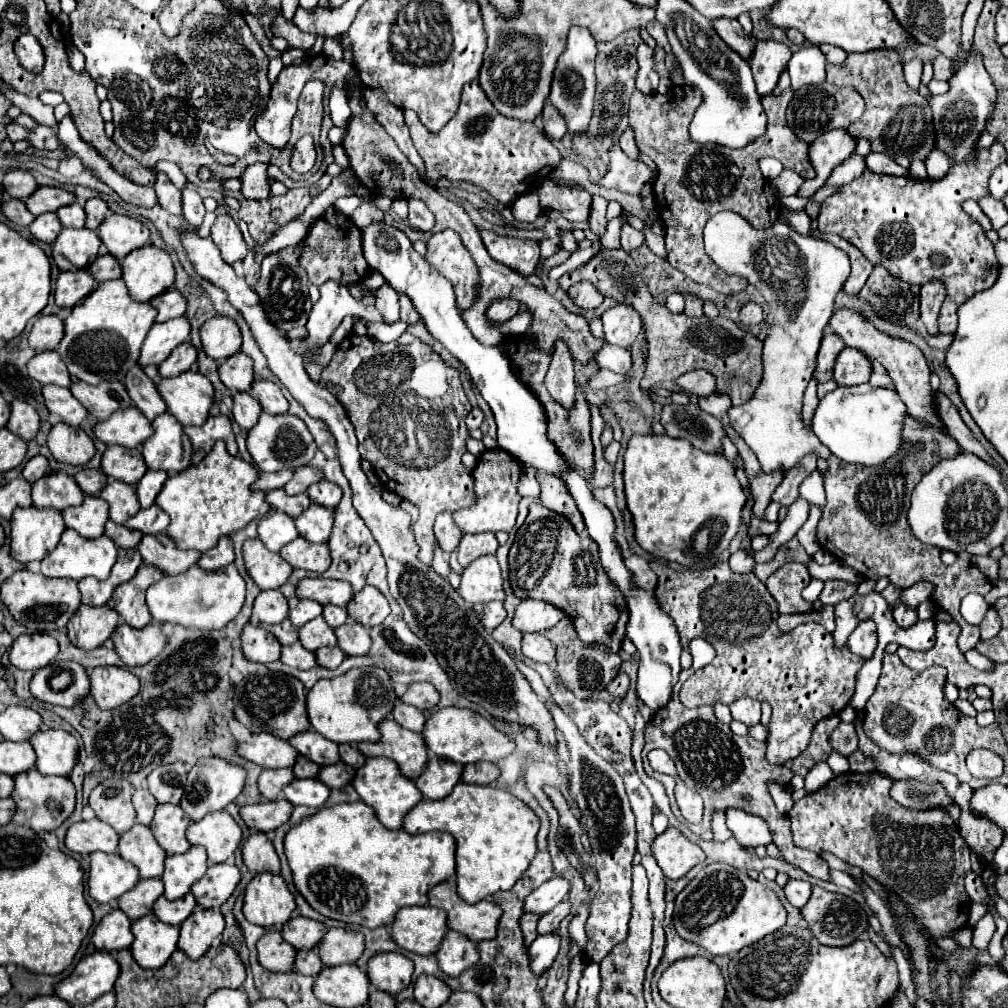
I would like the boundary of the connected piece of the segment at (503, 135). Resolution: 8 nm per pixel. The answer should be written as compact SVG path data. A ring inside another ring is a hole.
M476 80L466 84L456 116L440 132L428 132L414 110L404 110L404 122L424 160L428 186L438 182L440 176L450 182L472 182L506 208L510 208L518 196L536 190L562 160L546 134L532 122L518 122L496 112Z

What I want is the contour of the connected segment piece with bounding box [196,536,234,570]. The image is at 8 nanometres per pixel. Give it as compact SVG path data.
M224 536L222 540L218 540L218 544L210 552L204 552L196 564L204 570L218 570L218 568L224 568L226 564L232 564L232 562L234 562L232 540L228 536Z

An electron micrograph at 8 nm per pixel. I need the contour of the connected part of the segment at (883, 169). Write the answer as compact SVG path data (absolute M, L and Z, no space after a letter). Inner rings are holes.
M870 152L865 156L868 169L877 174L888 174L894 176L909 176L908 169L903 168L886 154Z

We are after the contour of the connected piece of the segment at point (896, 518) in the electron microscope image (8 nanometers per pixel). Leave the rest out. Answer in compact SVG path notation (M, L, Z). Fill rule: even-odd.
M908 416L904 424L906 438L900 448L902 456L896 456L882 466L852 466L838 460L836 456L828 458L828 472L824 476L828 504L824 506L822 518L818 522L818 542L822 550L842 560L864 578L888 578L898 588L910 588L918 582L930 582L934 586L932 602L958 620L962 628L958 636L958 648L962 652L968 652L980 640L980 628L968 624L960 616L960 602L970 592L988 594L992 584L968 560L958 558L952 566L946 568L940 560L940 550L922 544L910 532L910 524L906 520L914 486L926 472L930 472L930 468L934 468L934 464L944 458L954 458L960 448L950 436L938 432L936 428L930 428L928 424L920 424L912 416Z

